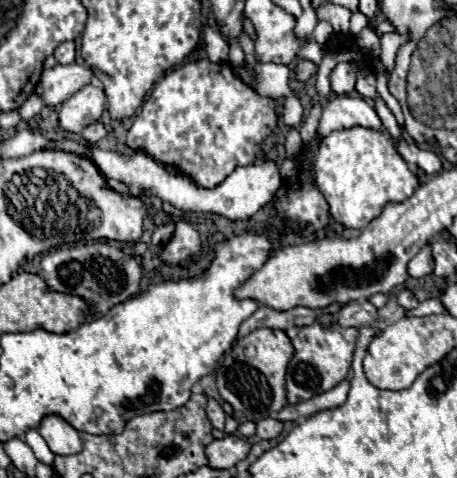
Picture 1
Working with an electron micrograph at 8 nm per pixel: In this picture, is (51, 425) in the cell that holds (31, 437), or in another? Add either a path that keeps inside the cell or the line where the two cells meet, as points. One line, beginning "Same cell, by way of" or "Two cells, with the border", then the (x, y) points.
Two cells, with the border (37, 430), (42, 435), (42, 438), (44, 438), (44, 440), (46, 441), (48, 448), (55, 455)

